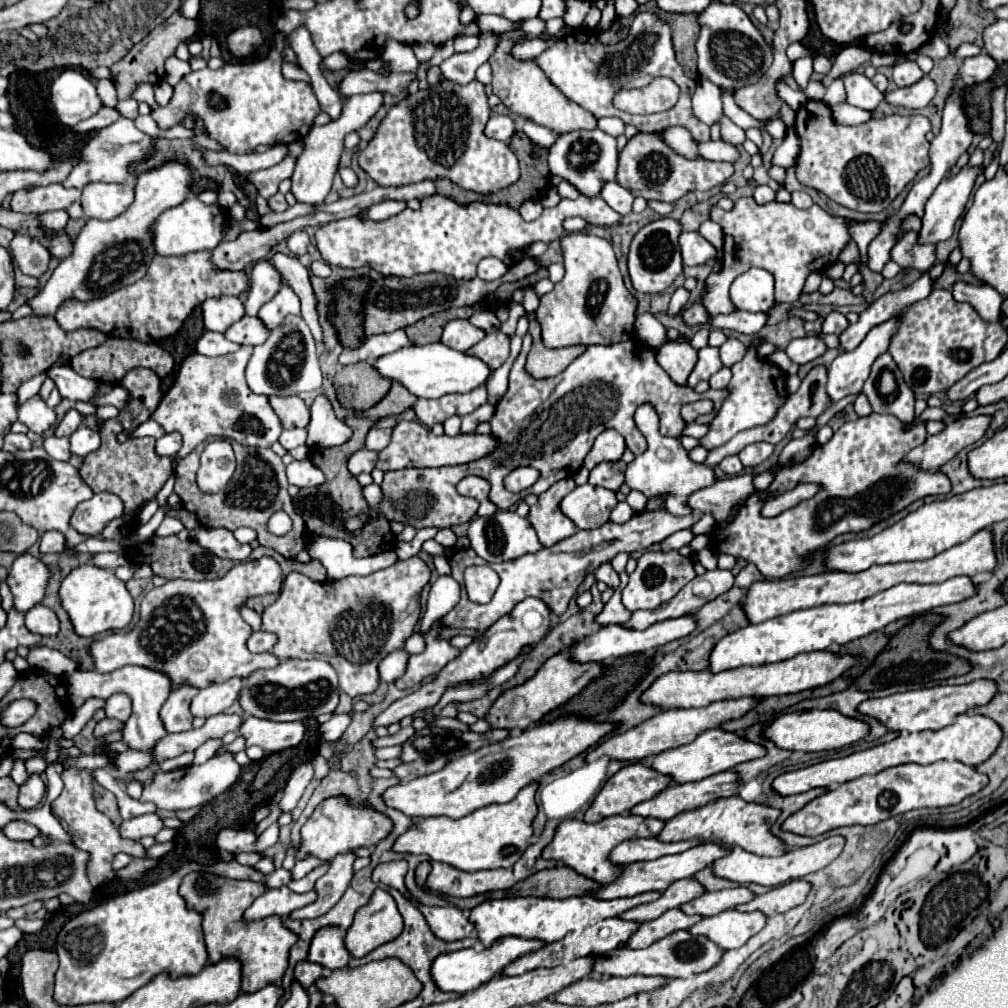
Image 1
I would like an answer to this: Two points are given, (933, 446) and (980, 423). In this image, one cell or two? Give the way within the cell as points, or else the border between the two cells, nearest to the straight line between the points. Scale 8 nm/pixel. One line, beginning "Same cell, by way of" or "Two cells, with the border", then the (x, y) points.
Same cell, by way of (957, 434)

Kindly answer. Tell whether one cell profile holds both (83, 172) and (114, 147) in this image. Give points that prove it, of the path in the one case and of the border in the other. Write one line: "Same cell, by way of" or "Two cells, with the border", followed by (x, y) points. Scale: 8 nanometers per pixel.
Same cell, by way of (83, 171)

